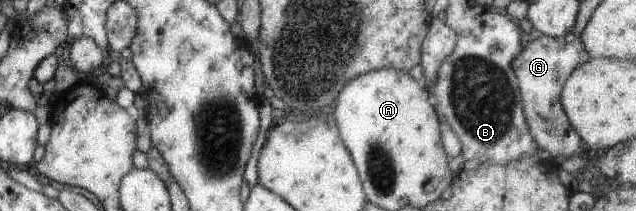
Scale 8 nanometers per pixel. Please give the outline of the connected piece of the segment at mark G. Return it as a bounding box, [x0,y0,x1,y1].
[511,32,589,164]

